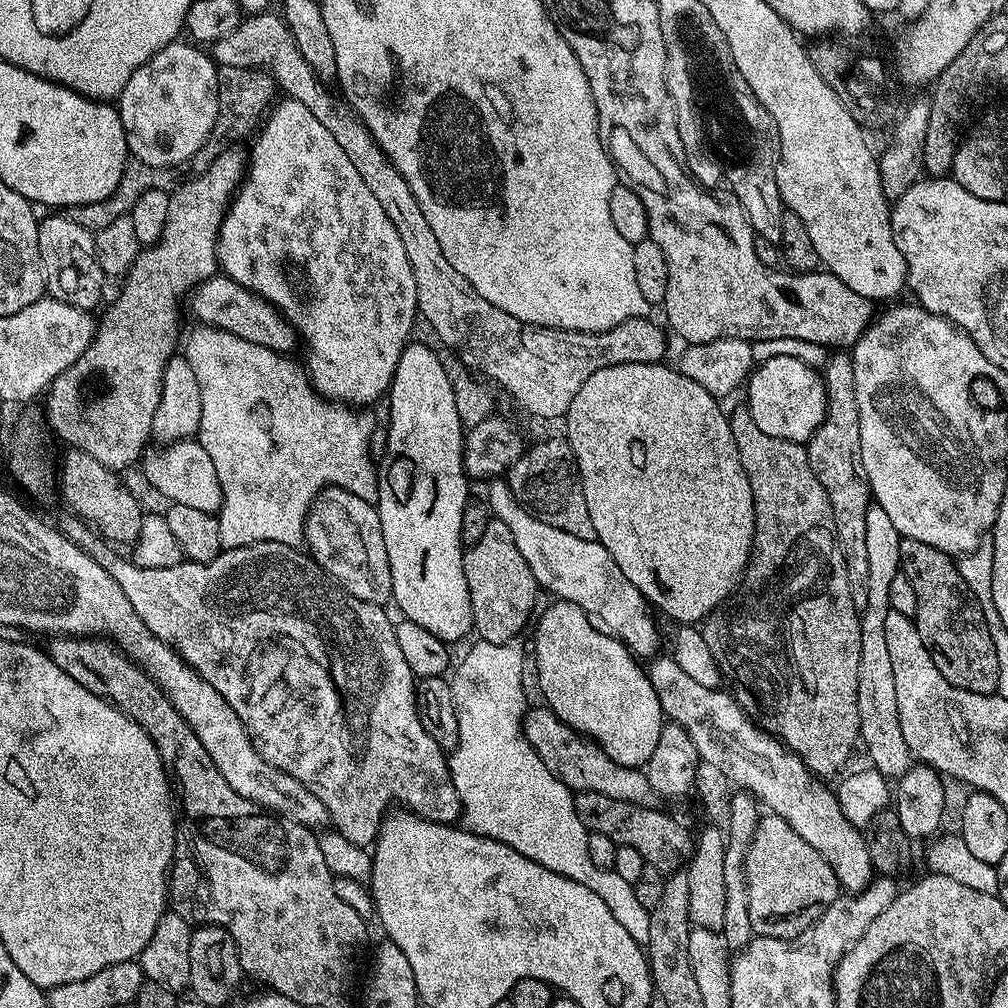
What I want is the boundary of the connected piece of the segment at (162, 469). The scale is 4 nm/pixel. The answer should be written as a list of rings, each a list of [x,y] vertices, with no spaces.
[[[199,439],[176,440],[167,447],[145,447],[138,461],[138,468],[144,471],[145,482],[158,495],[165,496],[168,504],[181,504],[194,510],[219,513],[222,506],[222,486],[218,482],[218,470],[214,470],[214,462],[210,462],[210,454],[202,450]]]

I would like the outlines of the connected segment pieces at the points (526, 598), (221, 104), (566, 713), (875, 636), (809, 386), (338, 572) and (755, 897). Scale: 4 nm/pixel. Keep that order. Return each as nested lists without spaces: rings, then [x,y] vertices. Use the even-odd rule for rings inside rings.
[[[493,518],[488,523],[482,538],[478,538],[478,542],[474,542],[464,553],[464,573],[466,586],[470,590],[475,635],[486,642],[517,639],[521,635],[519,632],[527,626],[528,619],[530,624],[537,611],[538,585],[534,574],[530,574],[530,566],[526,566],[526,558],[522,558],[518,545],[514,543],[506,522]]]
[[[217,67],[216,73],[218,74],[218,118],[214,122],[211,137],[191,158],[190,168],[193,168],[191,171],[196,174],[205,172],[210,162],[214,162],[214,158],[218,158],[218,154],[222,154],[226,146],[233,142],[242,142],[240,140],[248,134],[251,135],[261,123],[266,109],[273,103],[278,92],[276,81],[267,71],[259,68]]]
[[[556,600],[542,612],[535,624],[536,680],[544,695],[543,703],[566,726],[599,744],[614,762],[643,769],[666,723],[645,665],[622,640],[596,629],[574,602]]]
[[[875,502],[869,503],[866,510],[866,558],[868,559],[868,576],[870,582],[866,586],[866,606],[860,612],[860,633],[862,634],[862,654],[858,658],[858,718],[860,719],[860,740],[862,744],[868,747],[868,756],[871,767],[875,768],[877,772],[883,774],[885,778],[899,778],[908,773],[909,768],[913,767],[914,757],[910,746],[906,746],[906,737],[902,735],[902,722],[898,722],[898,693],[894,687],[894,666],[890,663],[890,650],[886,643],[886,614],[892,611],[890,606],[890,581],[894,579],[894,574],[898,574],[902,570],[900,563],[900,541],[902,537],[899,530],[894,527],[894,522],[890,522],[890,518],[886,514],[886,510],[882,510],[882,506],[878,506]]]
[[[774,357],[757,363],[746,381],[747,388],[746,407],[750,418],[754,418],[754,426],[758,426],[762,434],[770,434],[770,438],[782,438],[795,444],[807,445],[808,439],[816,433],[816,427],[824,421],[828,409],[828,392],[824,388],[823,375],[815,367],[799,361],[798,358]]]
[[[323,488],[308,508],[304,544],[316,564],[354,598],[381,606],[392,600],[390,558],[386,558],[382,526],[371,499],[356,496],[345,488]]]
[[[761,815],[746,854],[750,926],[756,936],[789,940],[802,934],[841,895],[834,870],[785,820]]]

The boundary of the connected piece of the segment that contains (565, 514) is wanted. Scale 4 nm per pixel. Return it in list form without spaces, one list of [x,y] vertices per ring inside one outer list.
[[[567,439],[540,440],[536,445],[525,447],[523,454],[514,462],[506,473],[506,479],[516,501],[531,516],[537,516],[542,522],[550,522],[550,526],[558,526],[558,530],[566,530],[566,534],[574,534],[574,538],[596,539],[594,522],[590,522],[590,510],[586,510],[586,494],[582,494],[580,471],[576,465],[576,455]]]

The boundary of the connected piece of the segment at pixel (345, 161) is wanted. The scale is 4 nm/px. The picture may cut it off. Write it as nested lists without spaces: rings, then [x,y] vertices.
[[[280,98],[280,99],[277,99],[277,100],[276,100],[276,101],[275,101],[275,103],[273,103],[273,104],[272,104],[272,105],[271,105],[271,108],[270,108],[270,111],[269,111],[269,112],[268,112],[268,113],[267,113],[267,116],[266,116],[266,119],[265,119],[265,120],[264,120],[264,121],[263,121],[263,124],[262,124],[262,127],[261,127],[261,128],[260,128],[260,129],[259,129],[259,131],[257,131],[257,132],[256,132],[256,133],[255,133],[255,136],[254,136],[254,139],[255,139],[255,138],[256,138],[256,141],[254,141],[254,142],[253,142],[253,144],[252,144],[252,152],[251,152],[251,148],[250,148],[250,155],[249,155],[249,156],[248,156],[248,157],[247,157],[247,160],[246,160],[246,175],[245,175],[245,177],[244,177],[244,179],[243,179],[243,180],[241,180],[241,181],[240,181],[240,186],[239,186],[239,188],[237,188],[237,189],[236,189],[236,191],[235,191],[235,193],[234,193],[234,195],[233,195],[233,197],[232,197],[232,203],[231,203],[231,204],[229,204],[229,206],[228,206],[228,211],[227,211],[227,212],[225,212],[225,213],[224,213],[224,220],[223,220],[223,222],[221,222],[221,224],[220,224],[220,237],[219,237],[219,238],[218,238],[218,242],[217,242],[217,243],[216,243],[216,262],[217,262],[217,265],[218,265],[218,268],[219,268],[219,271],[220,271],[220,272],[221,272],[221,273],[223,273],[223,275],[225,275],[225,276],[229,276],[229,277],[230,277],[230,279],[231,279],[231,280],[233,280],[233,281],[234,281],[234,282],[238,282],[238,283],[239,283],[239,284],[241,284],[241,286],[242,286],[242,287],[243,287],[243,288],[249,288],[249,290],[251,290],[251,291],[252,291],[252,292],[253,292],[253,293],[254,293],[254,294],[258,294],[258,295],[259,295],[259,296],[260,296],[260,297],[262,297],[262,299],[263,299],[263,300],[268,300],[268,301],[269,301],[269,302],[270,302],[270,303],[271,303],[271,304],[272,304],[272,305],[273,305],[273,306],[275,306],[275,307],[276,307],[276,309],[278,309],[278,310],[279,310],[279,312],[281,312],[281,314],[282,314],[282,315],[283,315],[283,316],[284,316],[284,317],[286,317],[286,319],[287,319],[287,320],[288,320],[288,323],[289,323],[289,324],[291,324],[291,325],[292,325],[292,327],[293,327],[293,328],[295,328],[295,329],[296,329],[296,331],[297,331],[297,333],[298,333],[298,336],[299,336],[299,339],[300,339],[300,340],[301,340],[301,341],[303,341],[303,343],[304,343],[304,340],[305,340],[305,342],[306,342],[306,343],[308,343],[308,353],[306,353],[306,354],[305,354],[305,356],[304,356],[304,360],[305,360],[305,361],[304,361],[304,360],[303,360],[303,363],[304,363],[304,364],[305,364],[305,365],[306,365],[306,375],[307,375],[307,377],[308,377],[308,379],[309,379],[309,381],[310,381],[310,383],[311,383],[311,385],[312,385],[312,387],[313,387],[313,389],[315,389],[315,391],[317,391],[317,392],[319,392],[319,393],[320,393],[320,395],[321,395],[321,396],[323,396],[323,397],[325,397],[325,398],[327,398],[327,399],[329,399],[329,400],[331,400],[331,401],[333,401],[333,402],[339,402],[339,403],[341,403],[341,404],[343,404],[343,405],[345,405],[345,406],[368,406],[368,405],[364,405],[364,404],[372,404],[372,403],[374,403],[374,402],[375,402],[375,400],[376,400],[376,399],[378,399],[378,398],[379,398],[379,396],[380,396],[380,399],[381,399],[381,397],[383,397],[383,396],[384,396],[384,395],[385,395],[385,393],[387,393],[387,391],[388,391],[388,389],[389,389],[389,388],[391,388],[391,386],[392,386],[392,379],[393,379],[393,378],[394,378],[394,370],[395,370],[395,369],[396,369],[396,367],[397,367],[397,366],[398,366],[398,358],[399,358],[399,357],[400,357],[400,355],[401,355],[401,354],[402,354],[402,350],[403,350],[403,349],[404,349],[404,348],[405,348],[405,346],[406,346],[406,345],[408,345],[408,343],[409,343],[409,342],[410,342],[410,337],[411,337],[411,336],[408,336],[408,335],[410,335],[410,334],[411,334],[411,332],[412,332],[412,323],[414,323],[414,322],[415,322],[415,320],[418,320],[418,309],[417,309],[417,307],[416,307],[416,287],[415,287],[415,286],[414,286],[414,270],[410,270],[410,261],[408,261],[408,259],[407,259],[407,258],[406,258],[406,250],[405,250],[405,249],[404,249],[404,247],[403,247],[403,246],[402,246],[402,238],[398,238],[398,230],[394,230],[394,222],[390,222],[390,217],[389,217],[389,216],[387,216],[387,214],[386,214],[386,210],[382,210],[382,206],[381,206],[381,205],[380,205],[380,203],[379,203],[379,202],[377,202],[377,200],[375,200],[375,199],[374,199],[374,193],[373,193],[373,192],[372,192],[372,191],[371,191],[371,190],[370,190],[370,189],[369,189],[369,188],[367,188],[367,186],[366,186],[366,182],[362,182],[362,178],[361,178],[361,176],[359,176],[359,174],[358,174],[358,169],[356,169],[356,167],[354,167],[354,162],[350,162],[350,158],[346,158],[346,150],[342,150],[342,146],[338,146],[338,142],[337,142],[337,141],[336,141],[336,139],[335,139],[335,138],[334,138],[334,134],[330,134],[330,130],[326,130],[326,126],[322,126],[322,122],[318,122],[318,118],[314,118],[314,114],[310,114],[310,110],[306,110],[306,106],[302,106],[302,102],[298,102],[298,101],[297,101],[297,100],[293,100],[293,99],[291,99],[291,98]]]

